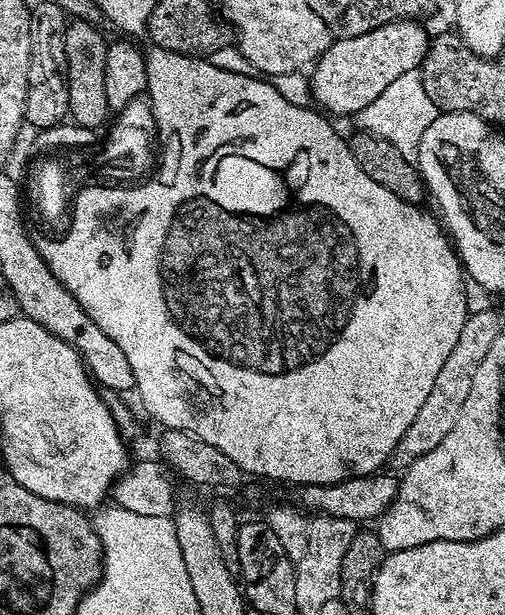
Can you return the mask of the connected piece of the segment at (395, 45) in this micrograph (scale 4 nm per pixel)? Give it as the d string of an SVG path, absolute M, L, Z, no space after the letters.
M416 19L391 21L366 31L366 35L333 40L315 62L311 70L313 73L310 73L310 93L317 101L315 104L329 114L361 113L370 103L374 103L374 99L378 99L378 95L382 95L382 91L386 91L386 87L390 87L390 83L394 83L394 79L406 75L406 71L419 69L430 40L430 33L420 23Z

